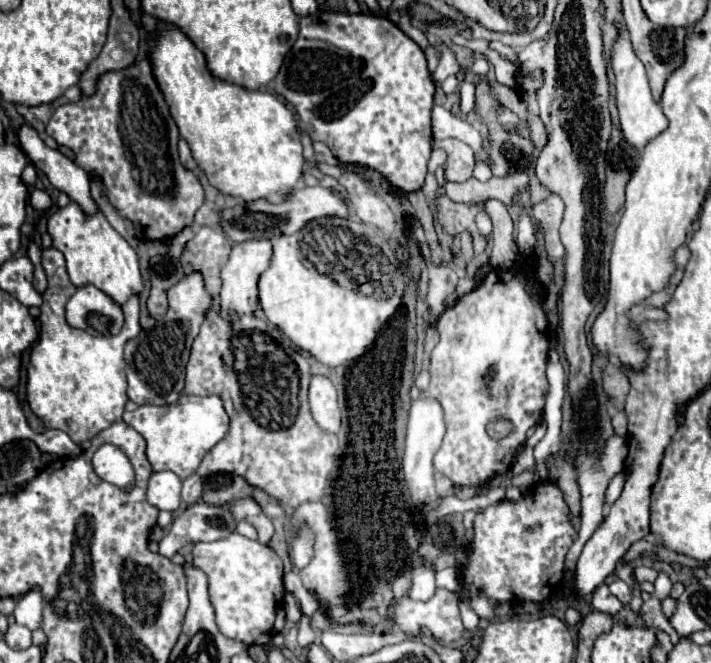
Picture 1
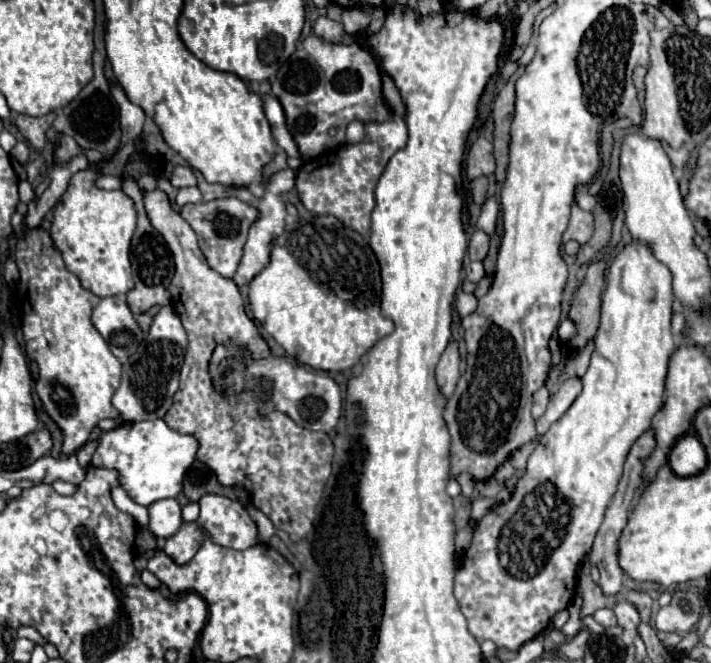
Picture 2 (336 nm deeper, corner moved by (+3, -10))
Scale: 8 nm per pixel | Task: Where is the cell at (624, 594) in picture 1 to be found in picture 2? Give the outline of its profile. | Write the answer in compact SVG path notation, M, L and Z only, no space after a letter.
M621 600L621 602L617 602L615 604L615 616L617 616L617 620L619 620L619 626L623 626L625 628L625 632L623 632L623 642L629 646L629 644L633 644L633 636L635 636L635 630L637 630L637 626L639 626L639 612L629 604L629 602L625 602L625 600Z

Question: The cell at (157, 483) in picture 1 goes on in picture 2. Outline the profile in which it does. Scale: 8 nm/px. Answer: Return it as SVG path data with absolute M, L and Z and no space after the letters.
M175 498L157 500L149 506L149 528L155 536L169 538L181 528L181 506Z

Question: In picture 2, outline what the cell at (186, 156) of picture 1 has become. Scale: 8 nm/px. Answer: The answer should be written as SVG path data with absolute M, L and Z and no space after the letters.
M175 166L173 174L171 174L171 184L175 188L183 188L183 186L195 186L197 178L193 174L193 170L189 166Z

